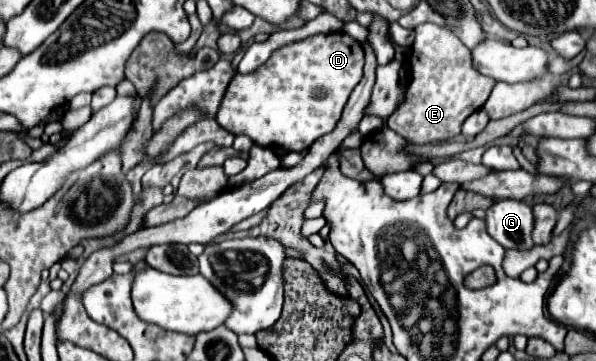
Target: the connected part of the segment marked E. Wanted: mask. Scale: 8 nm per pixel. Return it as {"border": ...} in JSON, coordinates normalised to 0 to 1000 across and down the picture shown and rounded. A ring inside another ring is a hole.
{"border":[[[705,66],[698,111],[685,144],[688,227],[678,283],[648,332],[648,349],[681,382],[685,399],[725,399],[758,388],[772,371],[775,338],[819,277],[829,222],[792,188],[789,139],[772,122],[772,105],[735,66]]]}

